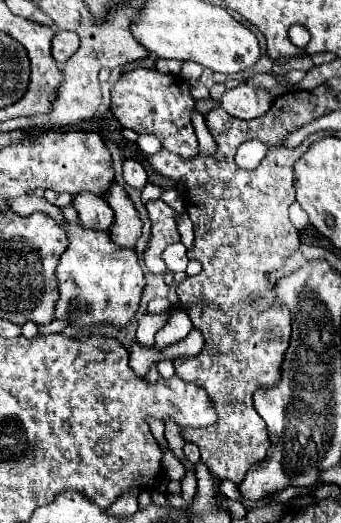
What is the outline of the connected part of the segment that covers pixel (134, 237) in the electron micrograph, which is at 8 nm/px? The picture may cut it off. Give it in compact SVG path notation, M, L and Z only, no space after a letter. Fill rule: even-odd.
M118 184L110 186L106 200L114 210L114 224L110 228L112 242L122 248L134 248L142 230L142 222L138 218L136 208L132 206L124 188Z

